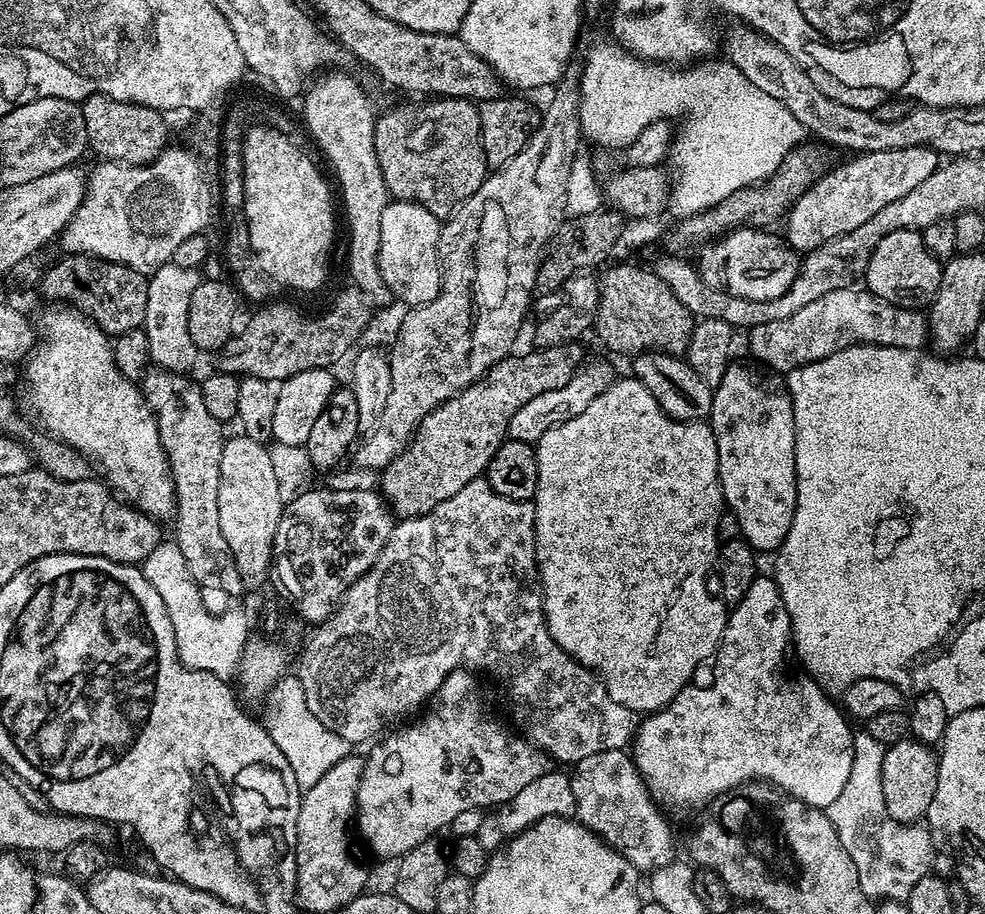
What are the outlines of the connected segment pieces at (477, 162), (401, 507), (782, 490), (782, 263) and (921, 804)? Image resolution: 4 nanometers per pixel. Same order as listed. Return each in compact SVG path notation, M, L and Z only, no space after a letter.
M428 98L420 103L424 104L402 104L377 119L374 144L378 162L389 197L414 200L430 214L447 218L473 196L490 174L480 141L480 110L471 100Z
M583 343L536 348L525 356L509 354L488 371L487 377L471 384L459 395L438 406L414 429L411 443L402 455L383 469L382 495L397 517L421 516L446 498L454 498L462 486L479 480L488 471L490 458L508 435L508 423L530 398L546 390L566 386L586 363Z
M738 362L735 368L728 368L726 374L722 374L722 382L715 385L712 394L712 414L710 417L710 427L712 433L716 436L716 445L718 446L718 466L720 467L720 485L724 491L725 505L736 515L740 523L740 535L748 541L749 546L757 553L769 552L775 553L780 544L786 538L790 530L790 522L794 518L796 509L796 463L794 462L794 406L792 405L792 396L788 392L788 385L783 375L777 374L772 370L765 370L755 363Z
M741 226L725 232L715 243L703 245L698 271L710 286L726 289L738 298L750 298L766 302L782 298L800 273L801 253L790 247L783 235L775 236L772 230L761 230Z
M915 738L885 747L883 752L878 783L882 786L886 810L899 824L923 821L930 810L930 802L934 802L934 790L938 790L940 761L937 753Z

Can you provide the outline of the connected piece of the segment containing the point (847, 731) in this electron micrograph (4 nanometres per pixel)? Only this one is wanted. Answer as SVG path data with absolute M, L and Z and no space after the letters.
M757 575L756 580L746 590L742 602L738 602L728 613L728 627L724 630L724 636L720 640L720 646L716 649L714 665L716 664L716 677L712 684L703 688L697 682L690 682L679 694L672 699L667 706L659 712L645 715L644 720L639 721L638 727L634 732L634 739L630 744L630 755L636 768L640 772L640 777L648 787L648 793L657 804L668 808L697 808L703 809L712 803L713 800L731 793L740 787L754 780L763 780L767 783L776 785L777 788L785 791L788 795L798 798L815 808L827 809L838 794L846 787L846 782L850 782L850 770L858 763L856 756L856 740L852 737L852 728L849 717L842 711L841 705L836 704L828 697L829 693L820 687L814 677L805 672L800 661L796 659L796 646L792 642L792 623L790 614L786 614L786 606L782 602L782 594L778 590L775 579L771 575Z

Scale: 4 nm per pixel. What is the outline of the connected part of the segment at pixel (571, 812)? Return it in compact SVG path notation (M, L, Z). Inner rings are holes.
M550 770L542 778L534 778L514 798L510 798L504 804L495 805L485 815L482 826L478 826L476 837L478 843L482 845L482 850L489 854L505 847L509 840L513 840L519 832L526 831L531 824L536 824L542 818L551 816L575 817L576 803L574 802L574 790L572 789L572 777L567 771L556 772Z

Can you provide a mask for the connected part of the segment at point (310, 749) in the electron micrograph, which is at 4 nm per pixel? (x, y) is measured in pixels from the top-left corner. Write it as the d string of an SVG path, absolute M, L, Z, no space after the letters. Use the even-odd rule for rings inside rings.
M294 674L285 675L270 691L266 703L270 710L264 717L264 725L275 745L293 771L294 780L302 792L313 788L314 784L330 770L336 762L350 754L350 745L332 730L322 725L306 705L306 694L303 693L302 682Z

